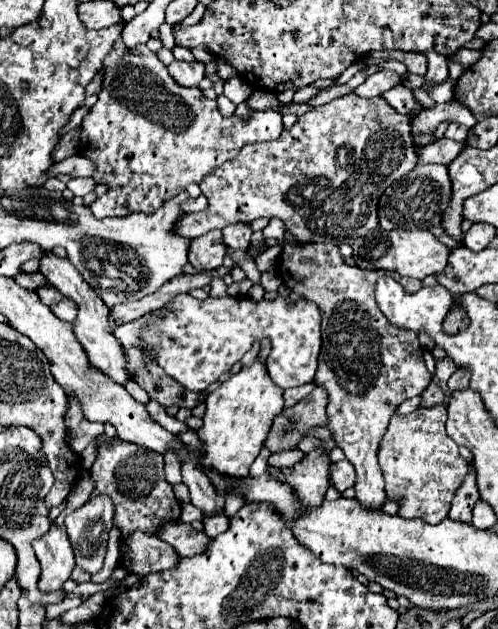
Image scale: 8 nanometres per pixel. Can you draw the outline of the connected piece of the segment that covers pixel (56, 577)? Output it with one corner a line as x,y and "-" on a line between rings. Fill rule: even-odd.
52,524
42,538
34,540
34,550
42,564
38,588
44,592
60,590
74,568
74,552
66,528

